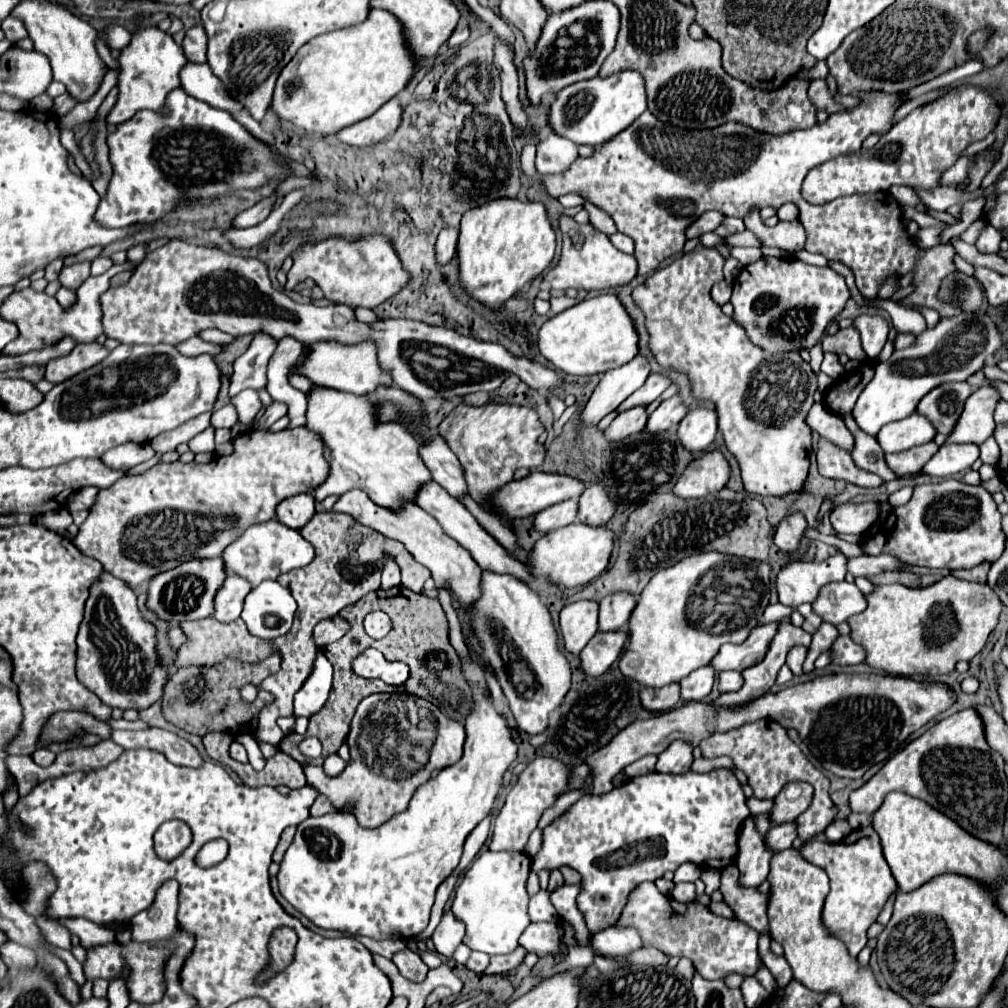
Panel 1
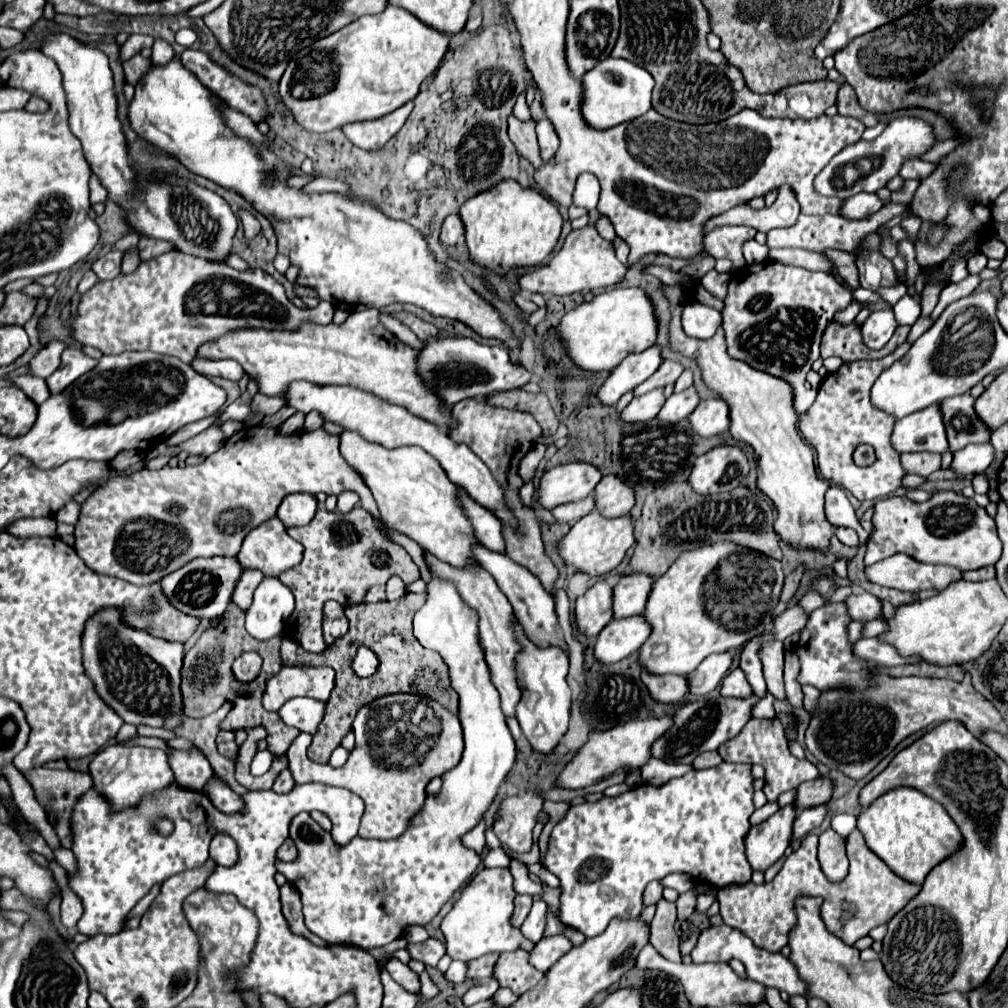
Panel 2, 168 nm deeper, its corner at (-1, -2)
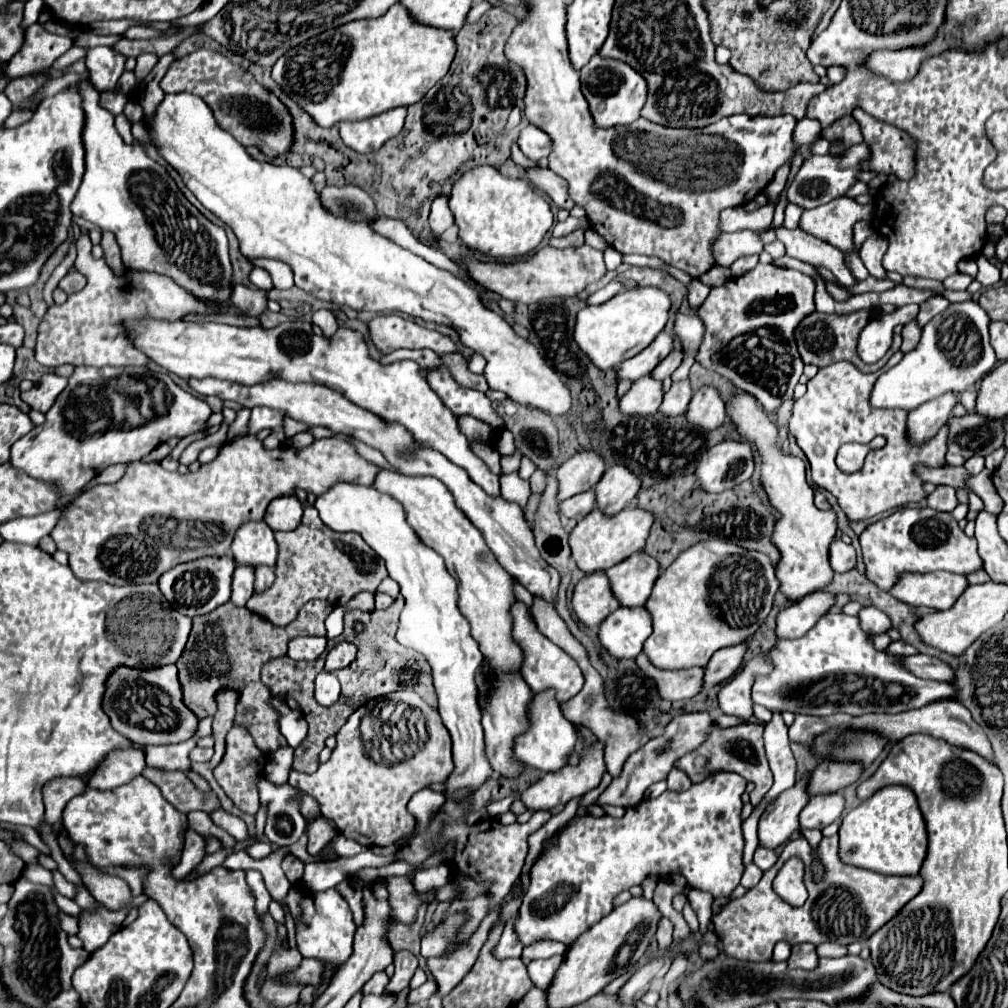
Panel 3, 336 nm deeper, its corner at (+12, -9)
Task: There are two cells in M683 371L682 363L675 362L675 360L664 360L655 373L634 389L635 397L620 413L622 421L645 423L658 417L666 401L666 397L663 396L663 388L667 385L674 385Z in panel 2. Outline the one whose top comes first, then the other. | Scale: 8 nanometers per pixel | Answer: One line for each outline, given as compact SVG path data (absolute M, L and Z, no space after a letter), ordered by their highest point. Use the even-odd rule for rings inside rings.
M664 360L655 373L634 389L634 396L643 396L643 394L646 394L651 390L657 388L661 389L671 384L674 385L683 371L684 366L682 366L682 363L675 362L675 360Z
M664 389L651 390L643 396L635 396L629 405L621 412L622 421L629 423L645 423L658 417L659 411L665 405Z

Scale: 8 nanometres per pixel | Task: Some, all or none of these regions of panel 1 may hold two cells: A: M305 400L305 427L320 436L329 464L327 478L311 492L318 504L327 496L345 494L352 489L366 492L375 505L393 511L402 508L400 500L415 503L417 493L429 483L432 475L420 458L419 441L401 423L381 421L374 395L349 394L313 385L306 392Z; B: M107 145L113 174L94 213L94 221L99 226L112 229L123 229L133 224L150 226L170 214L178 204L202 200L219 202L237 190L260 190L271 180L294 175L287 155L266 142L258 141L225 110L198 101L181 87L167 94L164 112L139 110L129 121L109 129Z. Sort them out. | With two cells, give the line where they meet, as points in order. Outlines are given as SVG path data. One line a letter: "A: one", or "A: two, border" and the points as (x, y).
A: one
B: one

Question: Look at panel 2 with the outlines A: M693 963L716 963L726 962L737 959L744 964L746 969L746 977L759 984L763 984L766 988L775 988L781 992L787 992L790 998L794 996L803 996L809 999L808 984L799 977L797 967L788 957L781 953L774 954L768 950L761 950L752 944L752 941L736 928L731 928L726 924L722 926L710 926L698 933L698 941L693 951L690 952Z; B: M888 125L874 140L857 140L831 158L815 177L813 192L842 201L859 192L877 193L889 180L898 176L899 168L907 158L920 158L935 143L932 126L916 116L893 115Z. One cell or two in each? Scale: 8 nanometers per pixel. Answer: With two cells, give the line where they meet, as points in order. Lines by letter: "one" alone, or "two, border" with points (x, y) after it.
A: one
B: one

